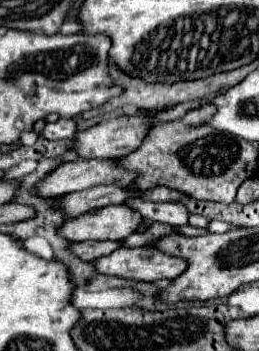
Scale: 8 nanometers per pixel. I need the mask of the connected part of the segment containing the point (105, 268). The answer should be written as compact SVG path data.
M118 248L106 258L94 260L98 274L118 276L136 282L156 282L162 278L176 278L186 270L186 262L168 256L156 248Z

